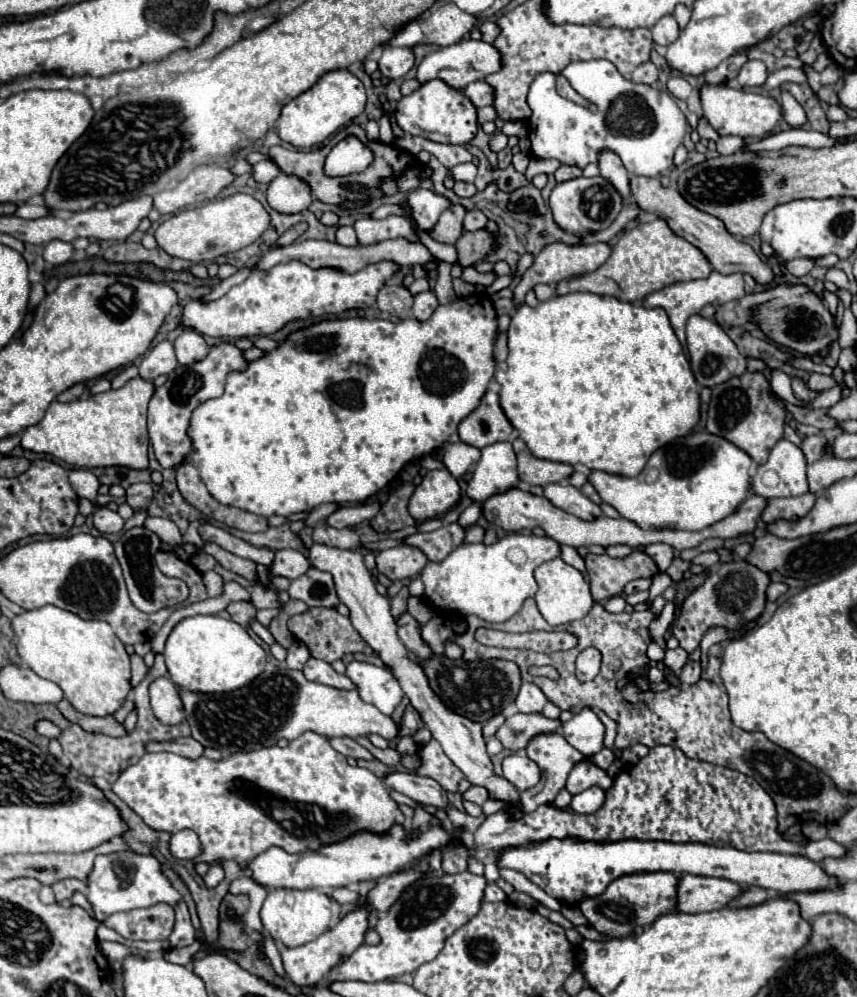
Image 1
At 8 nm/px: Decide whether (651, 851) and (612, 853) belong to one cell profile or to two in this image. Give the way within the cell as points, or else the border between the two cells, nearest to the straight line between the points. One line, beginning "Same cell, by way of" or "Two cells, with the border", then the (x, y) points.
Same cell, by way of (632, 856)

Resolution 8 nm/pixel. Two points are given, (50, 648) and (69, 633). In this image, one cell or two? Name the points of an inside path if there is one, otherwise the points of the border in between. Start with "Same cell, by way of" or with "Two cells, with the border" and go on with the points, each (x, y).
Same cell, by way of (62, 644)

